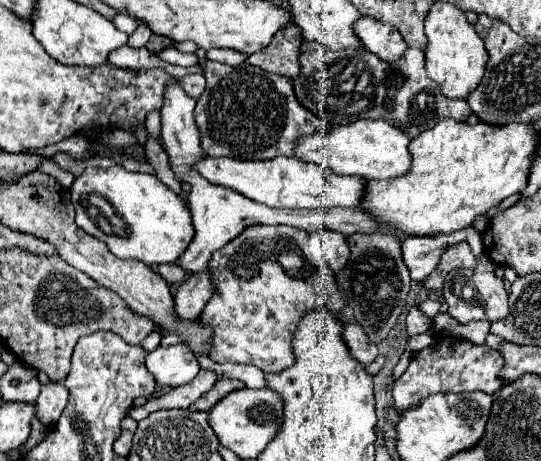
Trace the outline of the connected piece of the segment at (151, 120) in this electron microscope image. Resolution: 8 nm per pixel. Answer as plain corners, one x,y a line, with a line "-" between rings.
153,110
147,114
145,118
145,126
147,126
147,134
159,138
159,130
161,130
161,114
159,110

